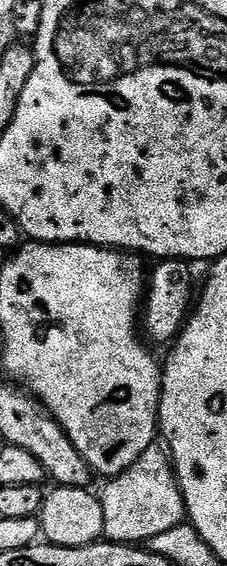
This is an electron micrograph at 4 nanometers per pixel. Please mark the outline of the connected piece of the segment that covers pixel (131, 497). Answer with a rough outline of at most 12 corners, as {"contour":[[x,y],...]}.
{"contour":[[152,445],[101,491],[103,534],[143,545],[187,519]]}

